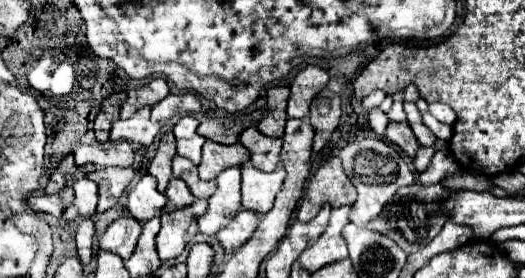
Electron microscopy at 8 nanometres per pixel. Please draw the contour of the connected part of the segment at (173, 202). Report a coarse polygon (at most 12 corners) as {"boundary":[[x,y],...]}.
{"boundary":[[183,180],[169,182],[165,196],[169,200],[163,208],[173,212],[187,208],[195,196]]}

